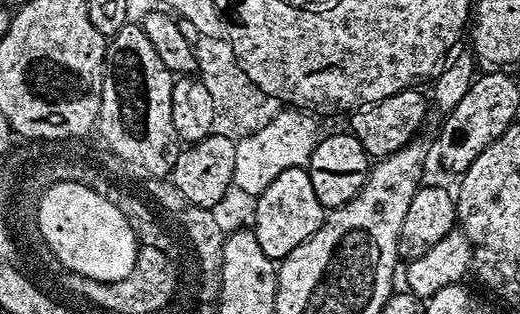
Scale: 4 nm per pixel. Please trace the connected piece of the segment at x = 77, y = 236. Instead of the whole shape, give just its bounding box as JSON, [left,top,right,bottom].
[36,182,140,283]

